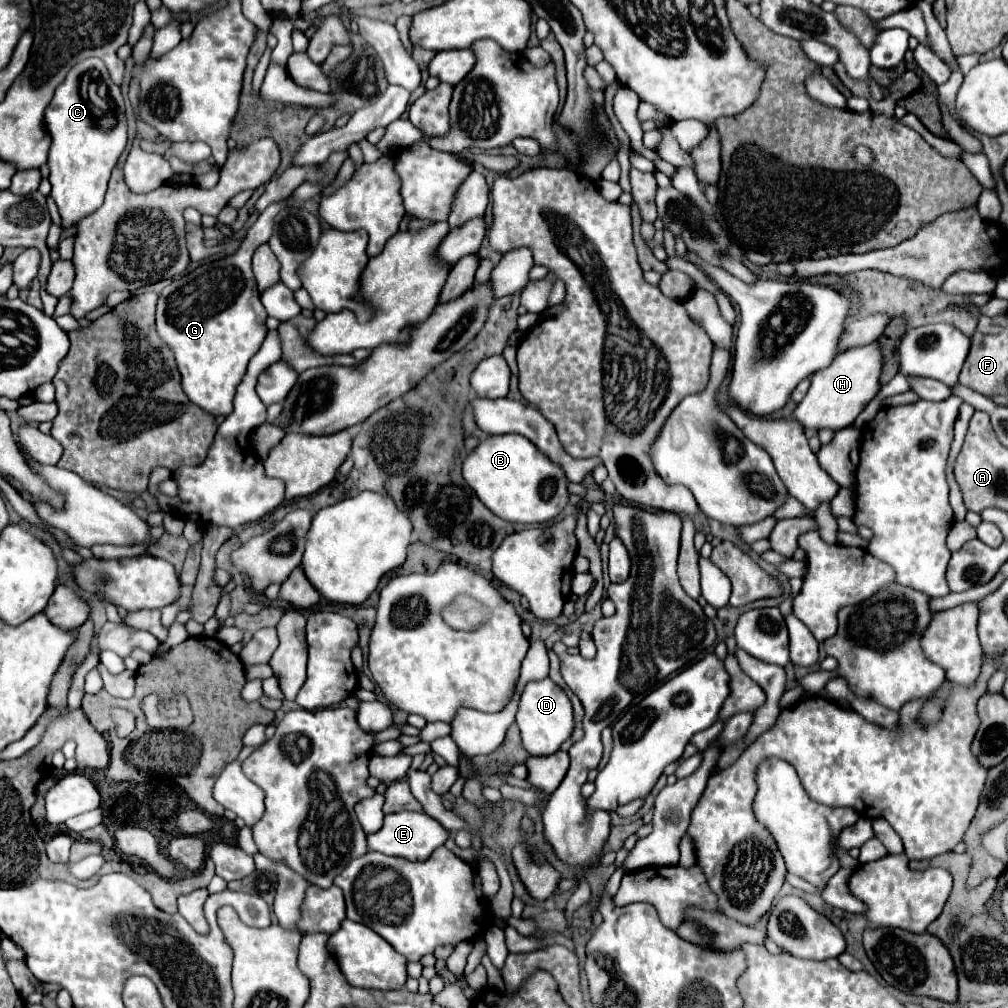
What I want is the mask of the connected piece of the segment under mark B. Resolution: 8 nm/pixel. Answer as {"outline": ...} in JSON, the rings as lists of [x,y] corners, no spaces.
{"outline":[[[519,434],[481,440],[463,462],[463,478],[485,506],[507,522],[537,524],[553,520],[569,498],[563,470]]]}

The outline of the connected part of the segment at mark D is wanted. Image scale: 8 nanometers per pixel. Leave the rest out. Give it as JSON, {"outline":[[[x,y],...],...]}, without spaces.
{"outline":[[[531,680],[523,688],[523,694],[519,698],[519,708],[515,722],[521,730],[523,746],[531,756],[547,756],[557,752],[561,742],[565,742],[573,730],[573,708],[567,698],[567,694],[551,680]]]}

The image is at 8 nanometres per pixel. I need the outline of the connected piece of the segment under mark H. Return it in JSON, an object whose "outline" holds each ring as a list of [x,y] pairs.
{"outline":[[[867,344],[867,346],[857,346],[857,348],[849,348],[841,354],[835,356],[835,360],[823,368],[823,370],[817,370],[813,376],[811,376],[811,388],[805,396],[805,400],[801,400],[797,404],[797,408],[793,410],[793,420],[797,420],[805,430],[823,430],[823,428],[829,428],[829,430],[841,430],[841,428],[847,428],[855,422],[855,418],[859,416],[859,412],[869,404],[869,400],[879,392],[879,374],[881,374],[881,354],[879,354],[879,346],[877,344]]]}

